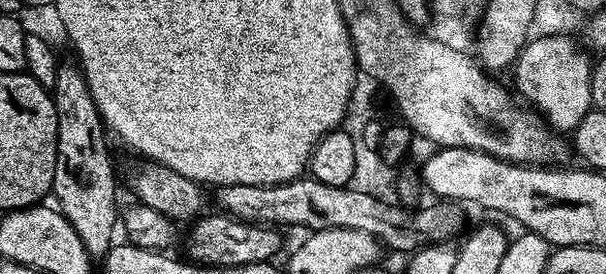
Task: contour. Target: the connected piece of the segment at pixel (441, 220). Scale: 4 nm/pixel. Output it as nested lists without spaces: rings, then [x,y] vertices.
[[[314,178],[290,180],[284,184],[266,184],[265,186],[241,186],[225,184],[214,189],[215,204],[220,213],[235,216],[250,224],[284,226],[296,224],[311,232],[320,232],[326,228],[348,228],[365,230],[373,234],[380,245],[392,248],[395,252],[411,254],[426,244],[441,244],[450,241],[455,227],[462,218],[464,209],[455,202],[431,202],[428,208],[408,210],[398,203],[387,203],[371,197],[369,194],[357,193],[352,188],[325,186],[325,182]]]

